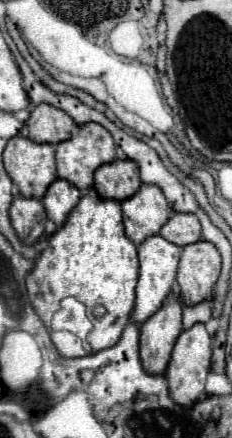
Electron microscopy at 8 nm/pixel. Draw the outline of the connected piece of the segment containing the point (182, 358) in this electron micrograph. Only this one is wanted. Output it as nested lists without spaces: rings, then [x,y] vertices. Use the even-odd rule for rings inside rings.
[[[197,322],[189,330],[183,330],[179,334],[171,360],[169,360],[169,366],[167,366],[167,372],[165,372],[171,398],[177,404],[191,406],[195,400],[199,400],[199,396],[205,390],[205,378],[211,372],[211,354],[213,354],[213,336],[207,332],[203,322]]]

